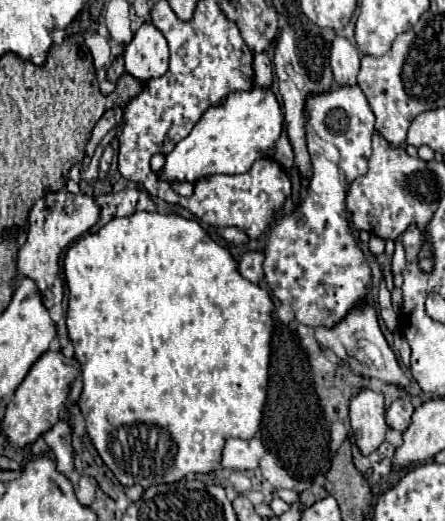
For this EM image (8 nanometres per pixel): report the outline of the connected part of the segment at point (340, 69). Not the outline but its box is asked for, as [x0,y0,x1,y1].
[331,38,359,86]

